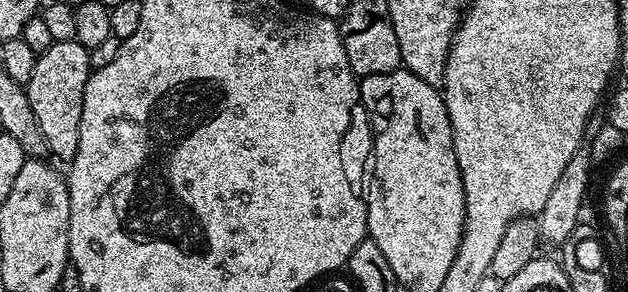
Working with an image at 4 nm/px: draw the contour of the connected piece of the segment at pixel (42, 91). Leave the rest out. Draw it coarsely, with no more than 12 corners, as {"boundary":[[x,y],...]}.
{"boundary":[[55,41],[25,91],[50,153],[80,147],[90,50]]}

